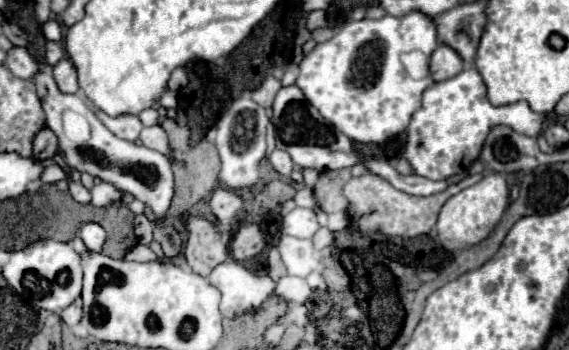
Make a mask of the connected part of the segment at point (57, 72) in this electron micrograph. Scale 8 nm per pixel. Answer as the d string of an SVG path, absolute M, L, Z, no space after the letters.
M68 57L54 65L54 79L62 93L78 93L78 73Z

